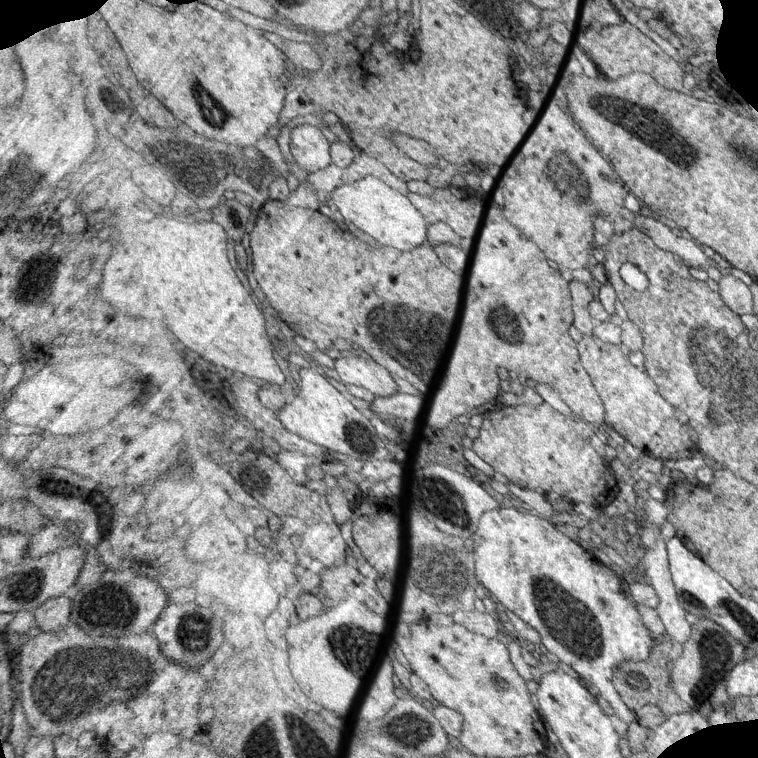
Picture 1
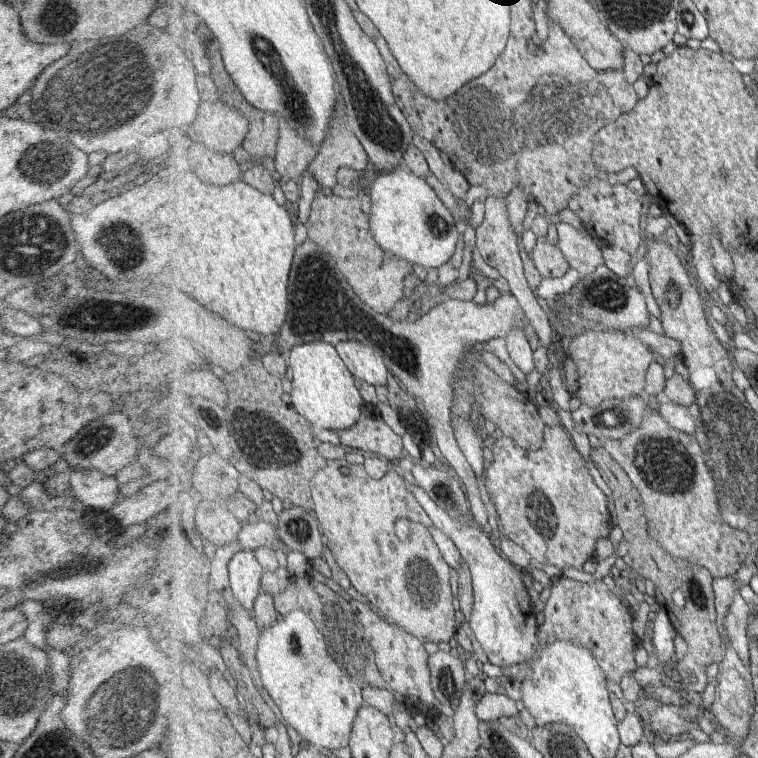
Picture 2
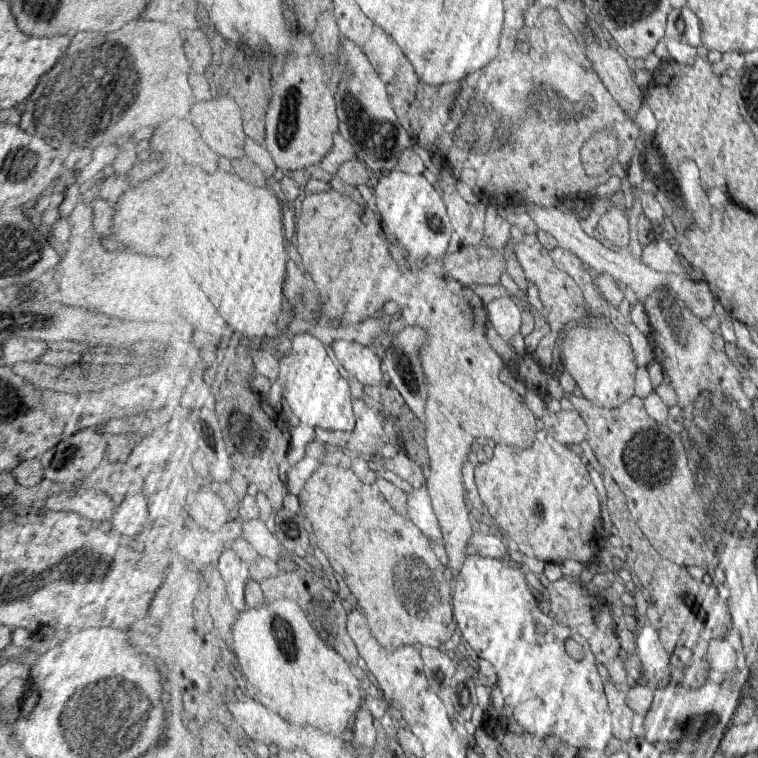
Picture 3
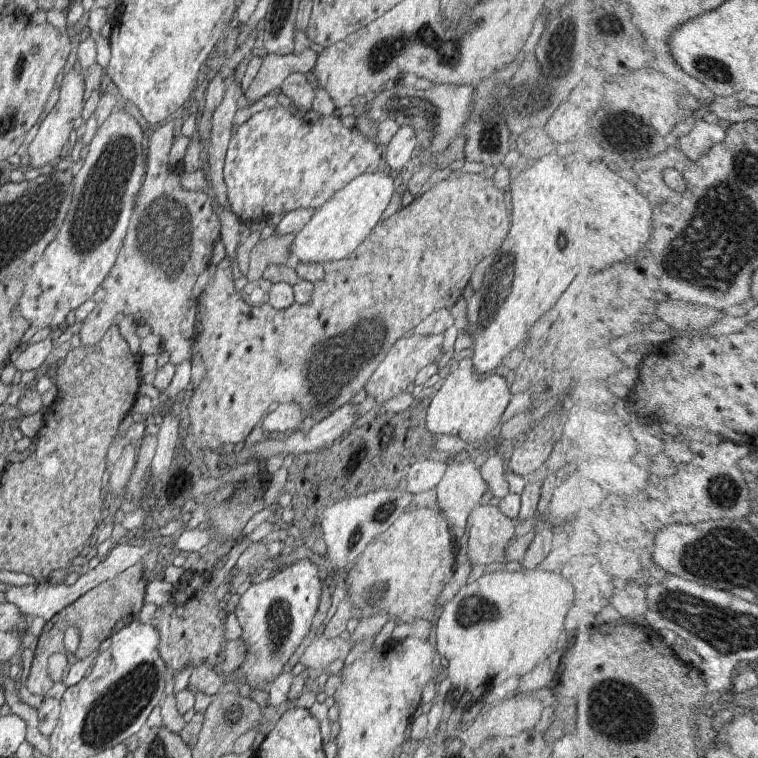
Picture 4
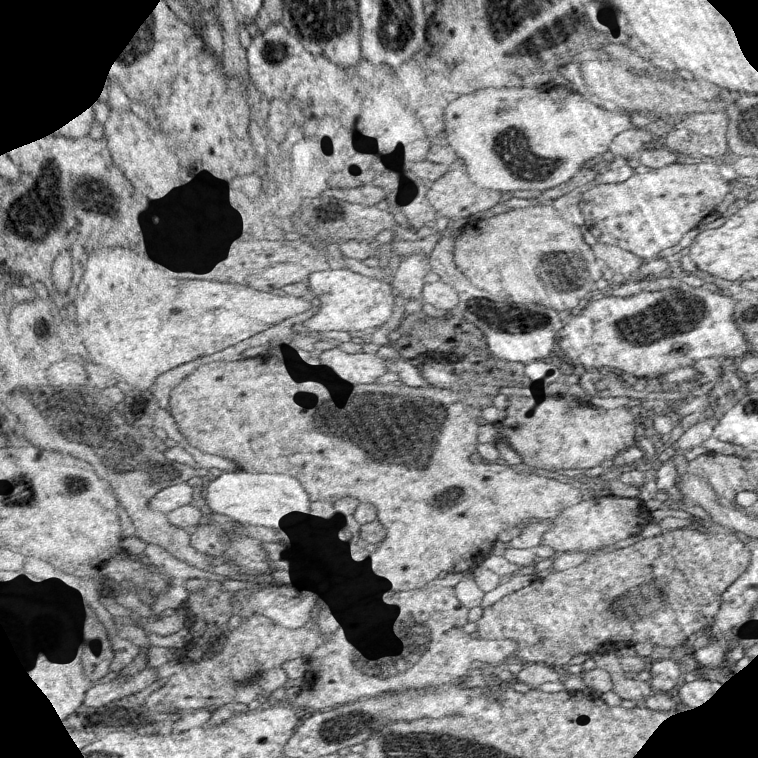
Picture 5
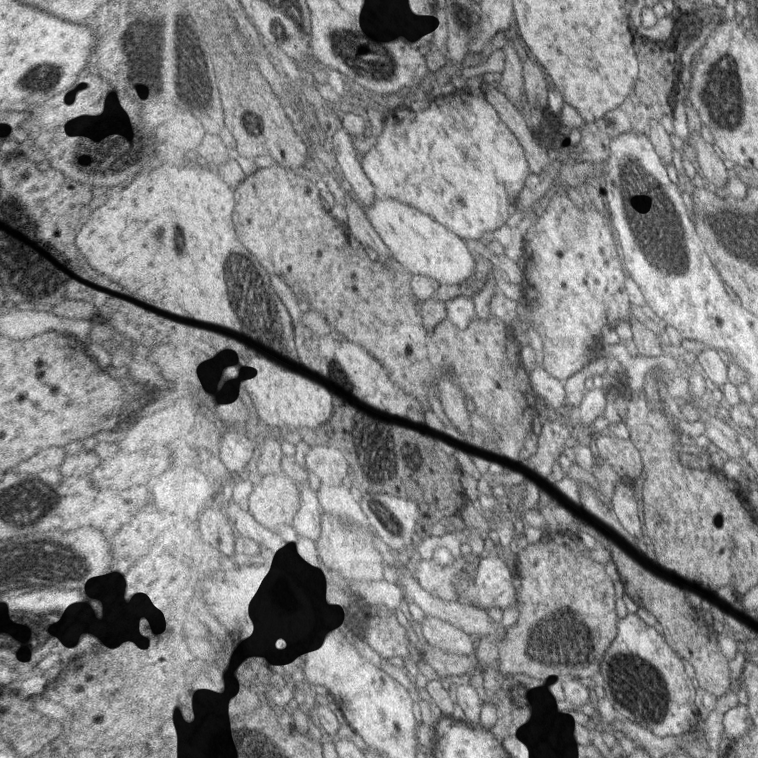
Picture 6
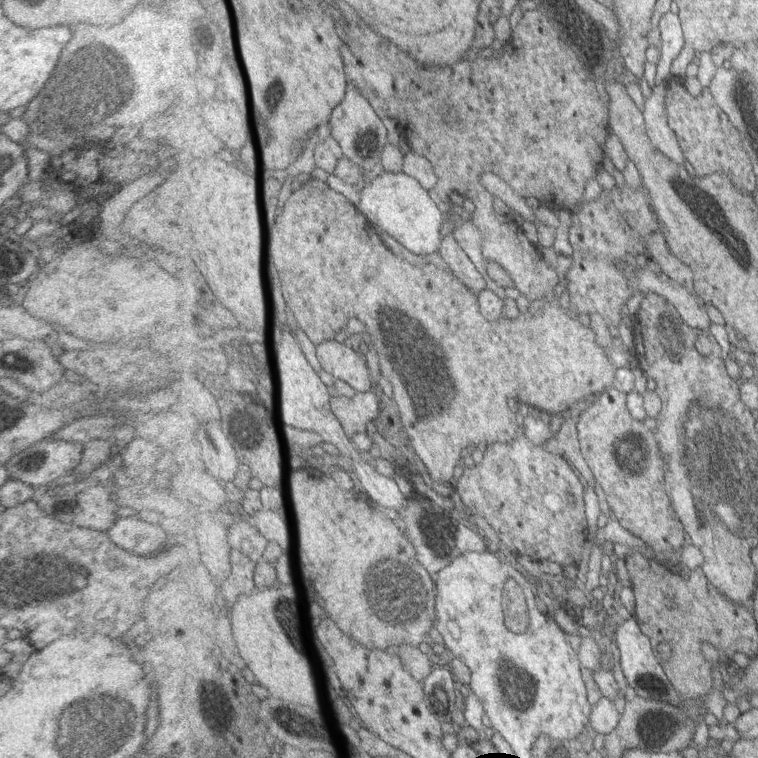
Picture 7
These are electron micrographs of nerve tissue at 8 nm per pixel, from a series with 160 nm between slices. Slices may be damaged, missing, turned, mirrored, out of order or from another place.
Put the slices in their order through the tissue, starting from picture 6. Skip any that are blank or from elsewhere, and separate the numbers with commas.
6, 4, 5, 1, 7, 3, 2

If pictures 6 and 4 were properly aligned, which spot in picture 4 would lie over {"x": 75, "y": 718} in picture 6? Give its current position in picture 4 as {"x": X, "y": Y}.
{"x": 684, "y": 722}

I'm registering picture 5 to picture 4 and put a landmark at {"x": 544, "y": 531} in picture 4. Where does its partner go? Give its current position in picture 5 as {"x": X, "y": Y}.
{"x": 410, "y": 156}

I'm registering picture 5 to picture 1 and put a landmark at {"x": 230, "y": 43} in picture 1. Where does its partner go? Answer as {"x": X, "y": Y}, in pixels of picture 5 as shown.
{"x": 40, "y": 536}

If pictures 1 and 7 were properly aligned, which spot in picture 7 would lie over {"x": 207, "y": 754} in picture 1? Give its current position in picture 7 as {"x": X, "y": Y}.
{"x": 108, "y": 683}

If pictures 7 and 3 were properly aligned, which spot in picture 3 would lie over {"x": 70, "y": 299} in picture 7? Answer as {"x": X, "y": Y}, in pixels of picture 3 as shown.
{"x": 65, "y": 300}

